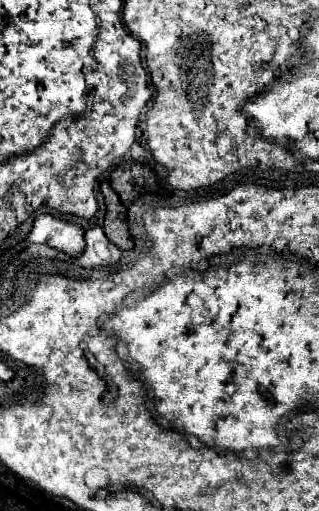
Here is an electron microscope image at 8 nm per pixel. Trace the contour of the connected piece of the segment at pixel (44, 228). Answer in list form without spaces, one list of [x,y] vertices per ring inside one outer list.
[[[39,214],[29,232],[29,242],[43,242],[71,256],[77,256],[85,248],[83,232],[85,230],[81,226],[69,220],[61,220],[51,214]]]

